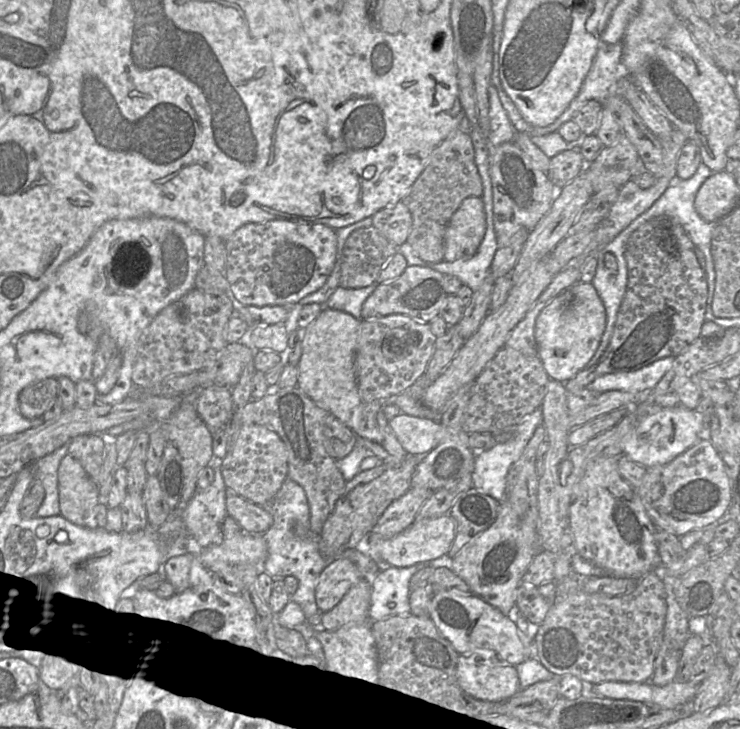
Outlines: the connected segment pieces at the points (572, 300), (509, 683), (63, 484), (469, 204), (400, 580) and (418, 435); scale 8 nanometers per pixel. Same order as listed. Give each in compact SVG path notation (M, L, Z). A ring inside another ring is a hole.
M579 281L551 300L535 324L538 358L549 379L564 384L584 370L599 346L605 326L605 307L592 283Z
M459 655L456 677L459 687L469 697L503 703L520 690L519 677L514 666L484 660L474 664L474 656Z
M66 455L58 468L60 514L69 522L88 529L97 528L98 486L81 464Z
M481 197L464 199L450 218L445 232L444 260L471 258L486 232L486 215Z
M448 554L429 563L381 570L372 579L371 603L368 612L369 623L396 616L406 618L412 615L409 604L410 579L423 567L430 566L434 569L446 567L447 558Z
M400 413L389 423L405 451L419 457L433 450L445 437L444 427L432 419Z

